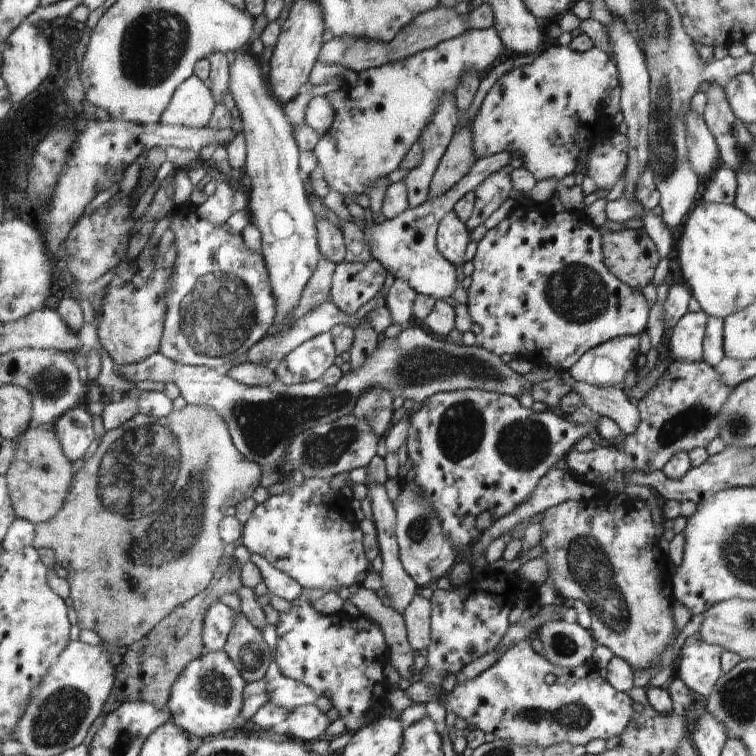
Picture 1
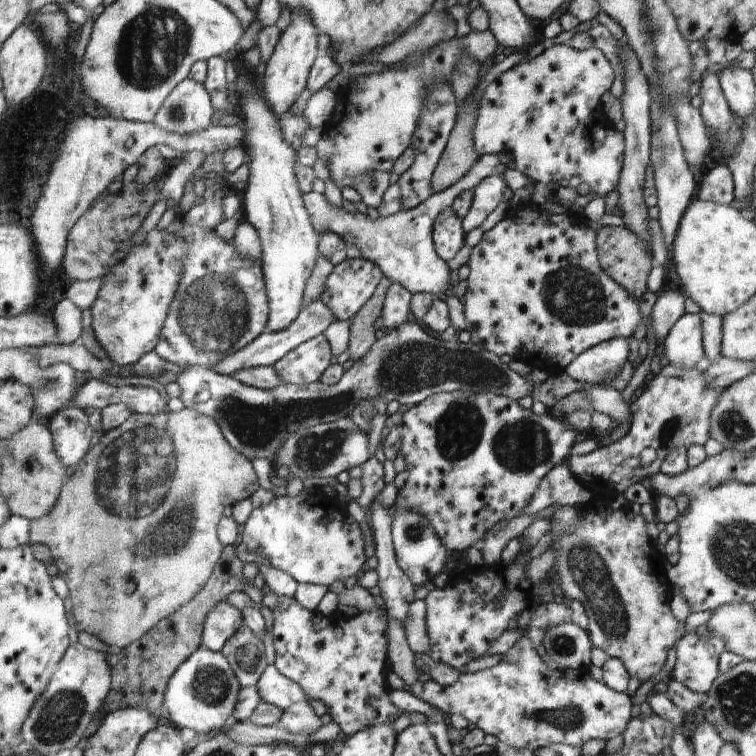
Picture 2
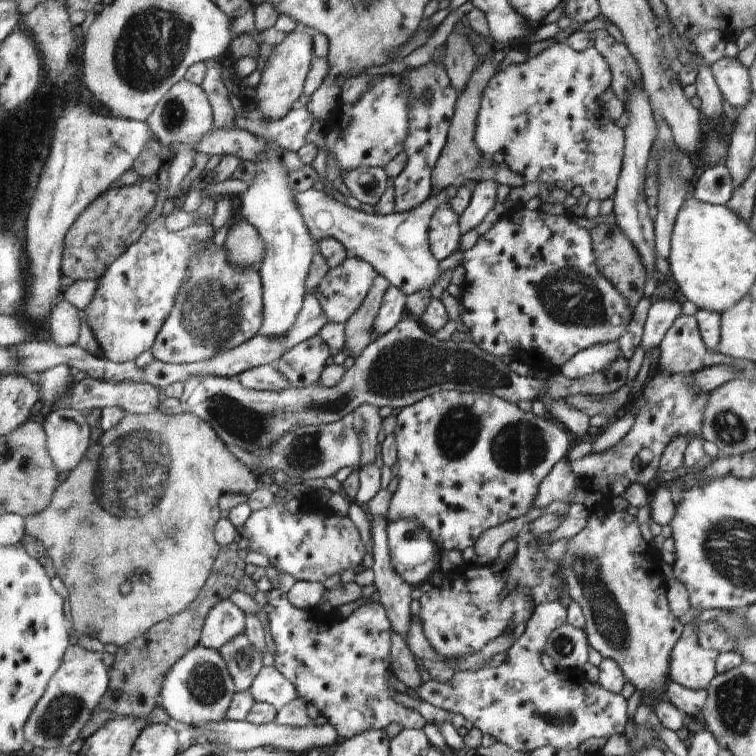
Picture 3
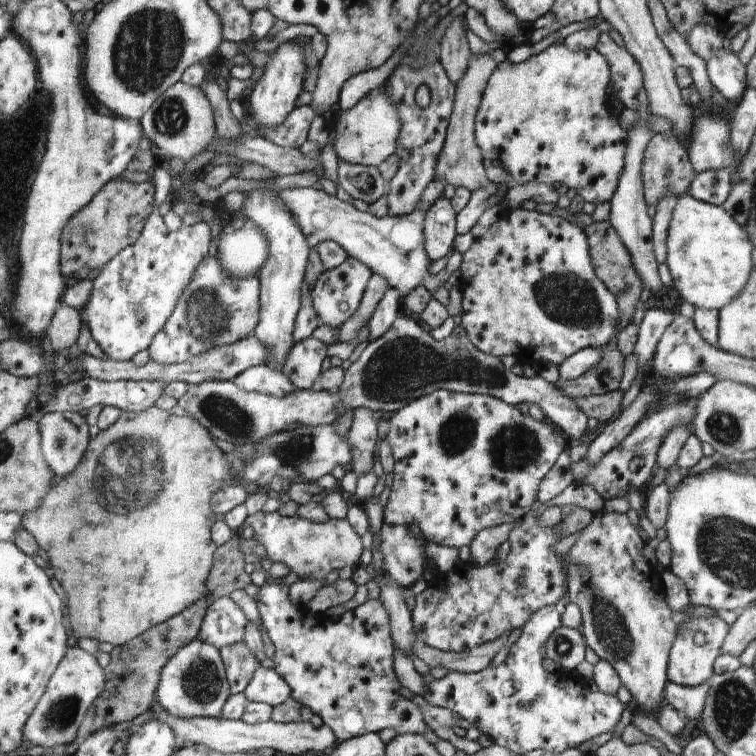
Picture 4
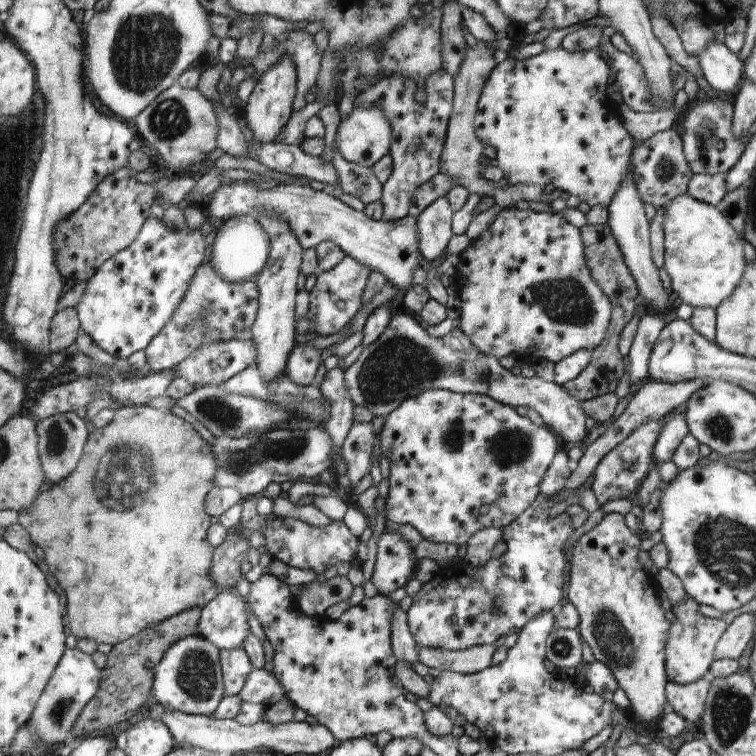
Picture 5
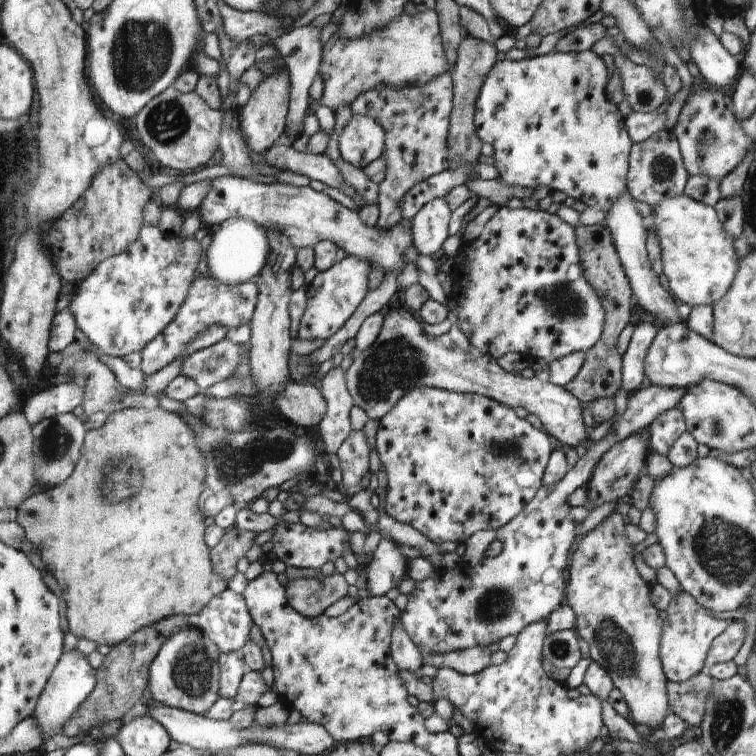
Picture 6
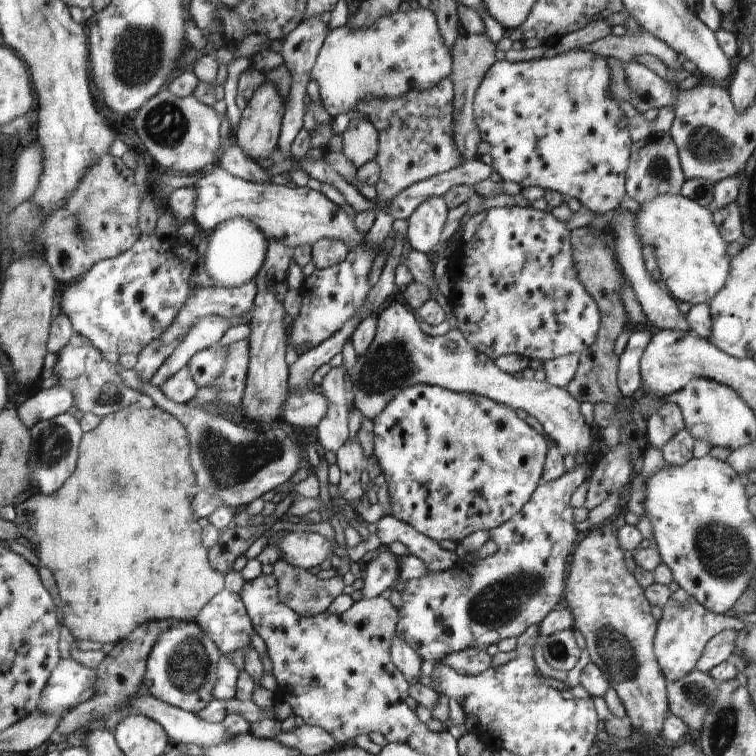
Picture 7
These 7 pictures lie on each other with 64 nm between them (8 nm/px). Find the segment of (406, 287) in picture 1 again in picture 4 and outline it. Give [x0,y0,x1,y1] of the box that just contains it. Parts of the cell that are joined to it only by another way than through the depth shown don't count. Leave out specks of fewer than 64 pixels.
[367,287,402,341]

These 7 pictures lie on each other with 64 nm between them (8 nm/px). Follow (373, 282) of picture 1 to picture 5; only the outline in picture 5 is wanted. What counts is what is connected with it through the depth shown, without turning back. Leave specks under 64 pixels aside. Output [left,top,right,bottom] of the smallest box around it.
[306,255,371,337]

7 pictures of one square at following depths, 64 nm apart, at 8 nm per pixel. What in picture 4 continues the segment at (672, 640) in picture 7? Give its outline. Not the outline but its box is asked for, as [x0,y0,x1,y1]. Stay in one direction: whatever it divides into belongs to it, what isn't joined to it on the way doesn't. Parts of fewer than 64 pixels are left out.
[669,615,729,687]

